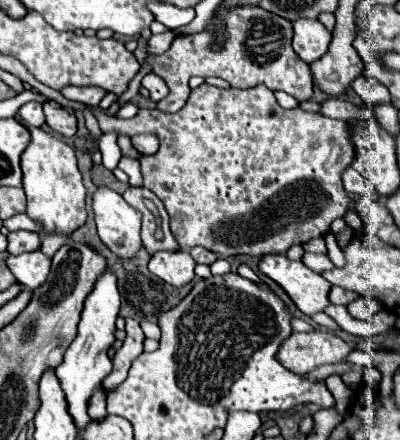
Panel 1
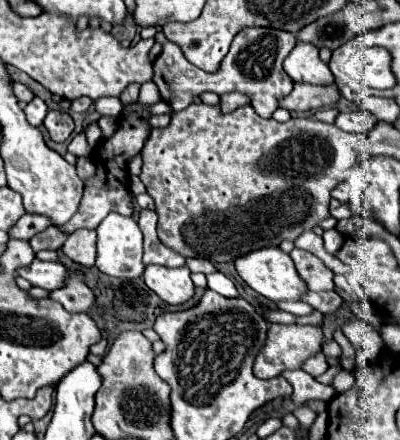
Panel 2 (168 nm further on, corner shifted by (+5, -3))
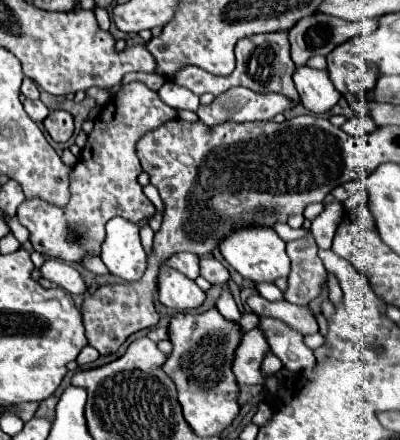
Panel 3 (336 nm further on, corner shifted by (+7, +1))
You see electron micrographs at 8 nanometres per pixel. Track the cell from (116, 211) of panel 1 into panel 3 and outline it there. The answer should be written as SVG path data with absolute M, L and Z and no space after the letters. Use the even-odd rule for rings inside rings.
M119 216L109 220L101 260L113 276L127 282L141 280L147 268L147 254L139 242L139 228Z

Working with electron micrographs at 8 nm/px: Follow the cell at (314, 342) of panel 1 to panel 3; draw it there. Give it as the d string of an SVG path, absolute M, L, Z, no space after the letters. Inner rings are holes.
M253 328L241 336L241 342L235 350L233 358L233 374L237 384L261 384L261 360L265 358L269 346L261 334L261 330Z

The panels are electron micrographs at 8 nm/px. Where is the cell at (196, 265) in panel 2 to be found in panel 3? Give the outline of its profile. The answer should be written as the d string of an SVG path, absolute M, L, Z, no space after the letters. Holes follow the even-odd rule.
M201 258L201 276L211 284L225 284L229 280L229 270L215 258Z

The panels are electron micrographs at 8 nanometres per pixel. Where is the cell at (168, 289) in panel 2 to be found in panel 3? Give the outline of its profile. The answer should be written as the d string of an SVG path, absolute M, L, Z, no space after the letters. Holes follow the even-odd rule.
M161 266L159 272L159 302L167 308L187 312L195 310L205 302L205 292L181 272Z

